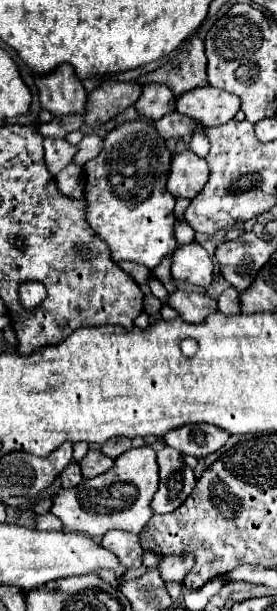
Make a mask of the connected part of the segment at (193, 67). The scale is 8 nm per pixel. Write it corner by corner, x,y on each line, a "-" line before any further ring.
195,35
191,37
189,45
171,61
165,65
157,67
155,71
149,71
137,79
137,83
163,83
171,87
175,97
181,97
183,93
197,89
197,87
207,87
207,57
203,51
203,41

